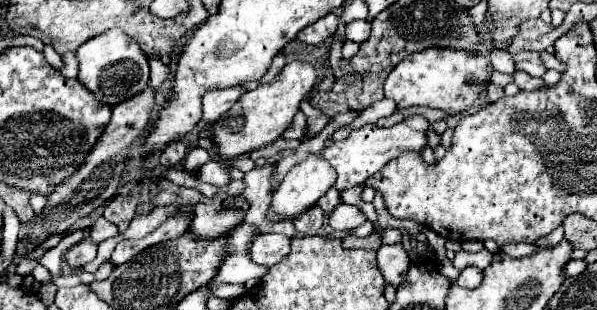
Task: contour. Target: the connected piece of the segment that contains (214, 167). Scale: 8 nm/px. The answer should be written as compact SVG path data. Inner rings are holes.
M208 161L204 163L198 171L196 171L196 179L198 181L204 181L204 183L210 183L214 187L224 187L230 179L228 179L228 169L222 167L218 161Z

